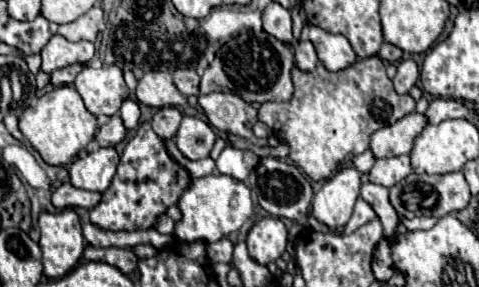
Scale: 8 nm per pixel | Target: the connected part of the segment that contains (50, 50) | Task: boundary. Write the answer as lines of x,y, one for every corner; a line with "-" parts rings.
55,34
55,36
47,42
47,46
41,50
41,58
43,58
41,70
49,74
49,72
53,72
53,70
71,66
71,64
75,64
75,62
87,64
93,56
95,56
95,46
93,46
93,42
87,42
87,40
69,42
69,40
65,40
63,36

